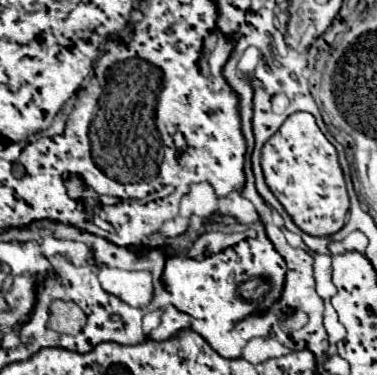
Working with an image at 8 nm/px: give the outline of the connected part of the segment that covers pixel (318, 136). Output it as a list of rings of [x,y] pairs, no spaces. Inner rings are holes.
[[[297,111],[285,119],[277,133],[265,143],[261,167],[269,189],[301,231],[307,235],[329,237],[345,225],[349,195],[337,161],[337,151],[321,133],[311,113]]]

